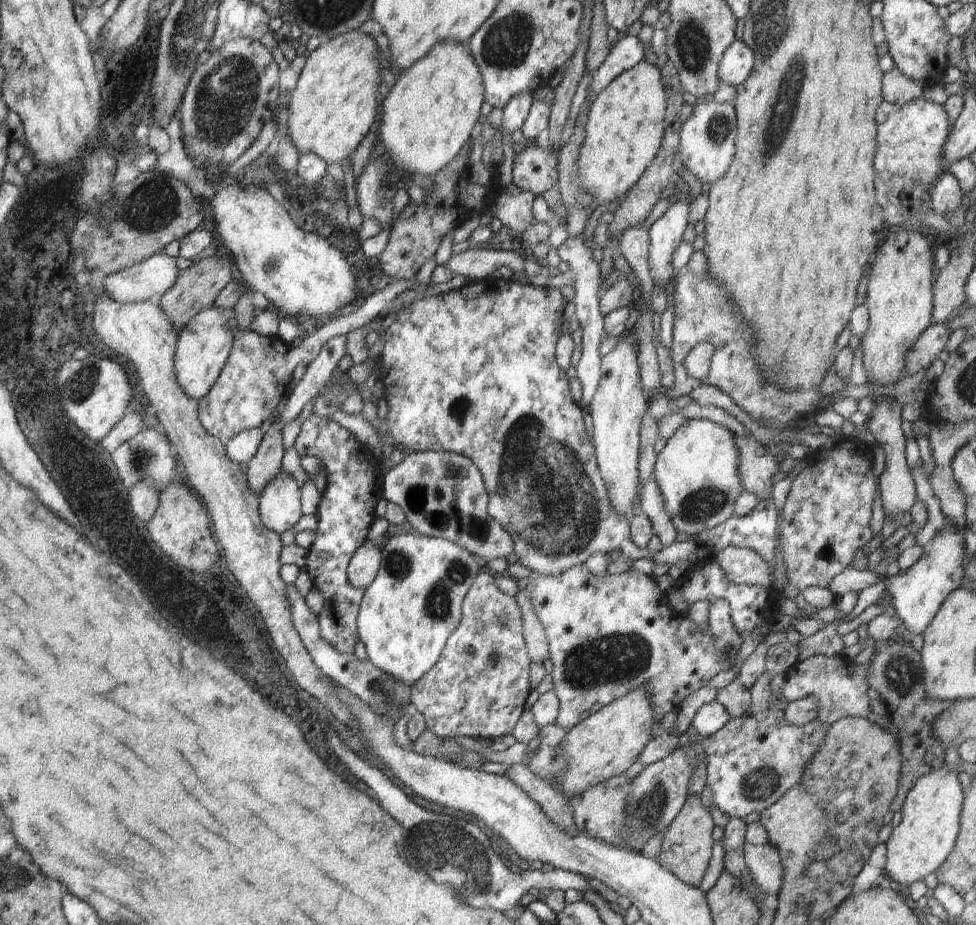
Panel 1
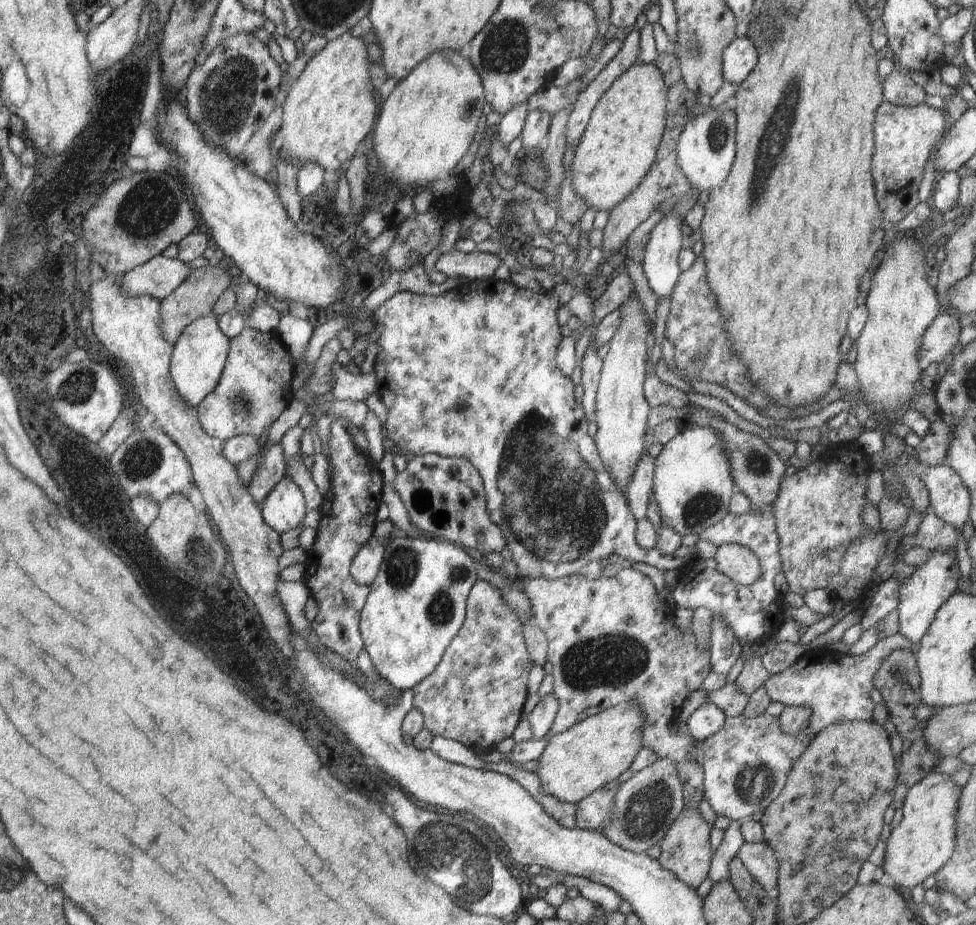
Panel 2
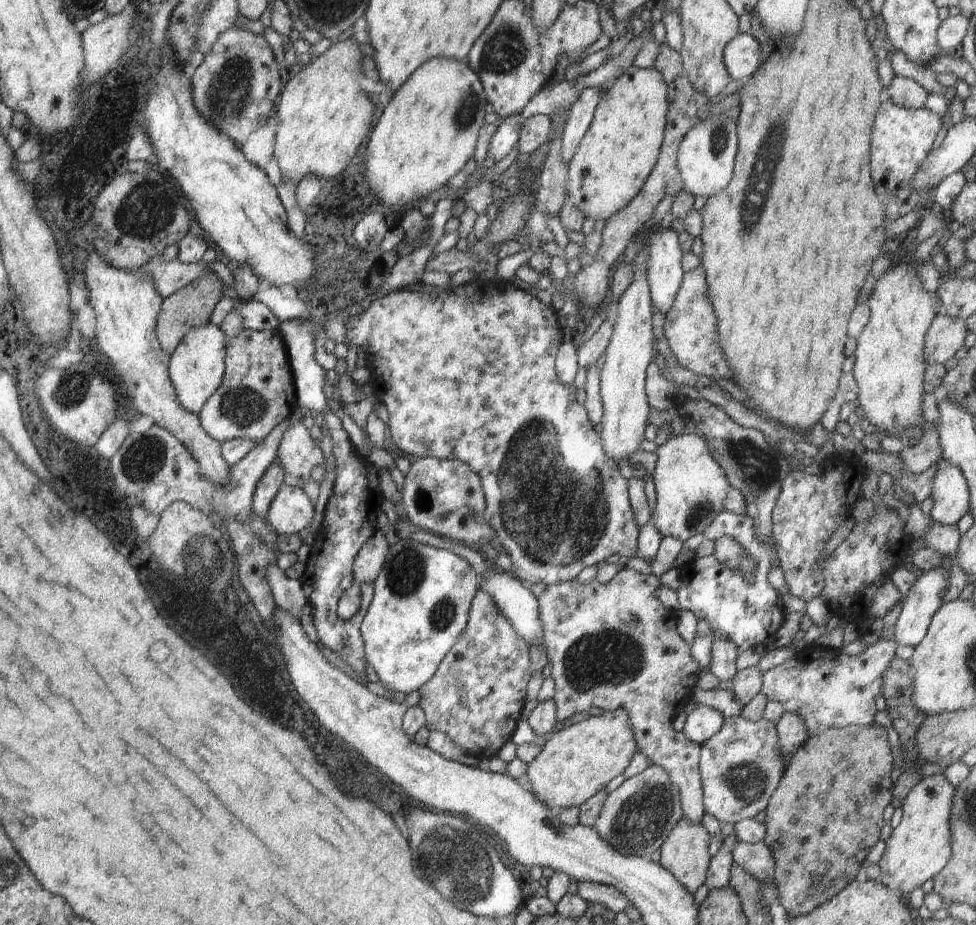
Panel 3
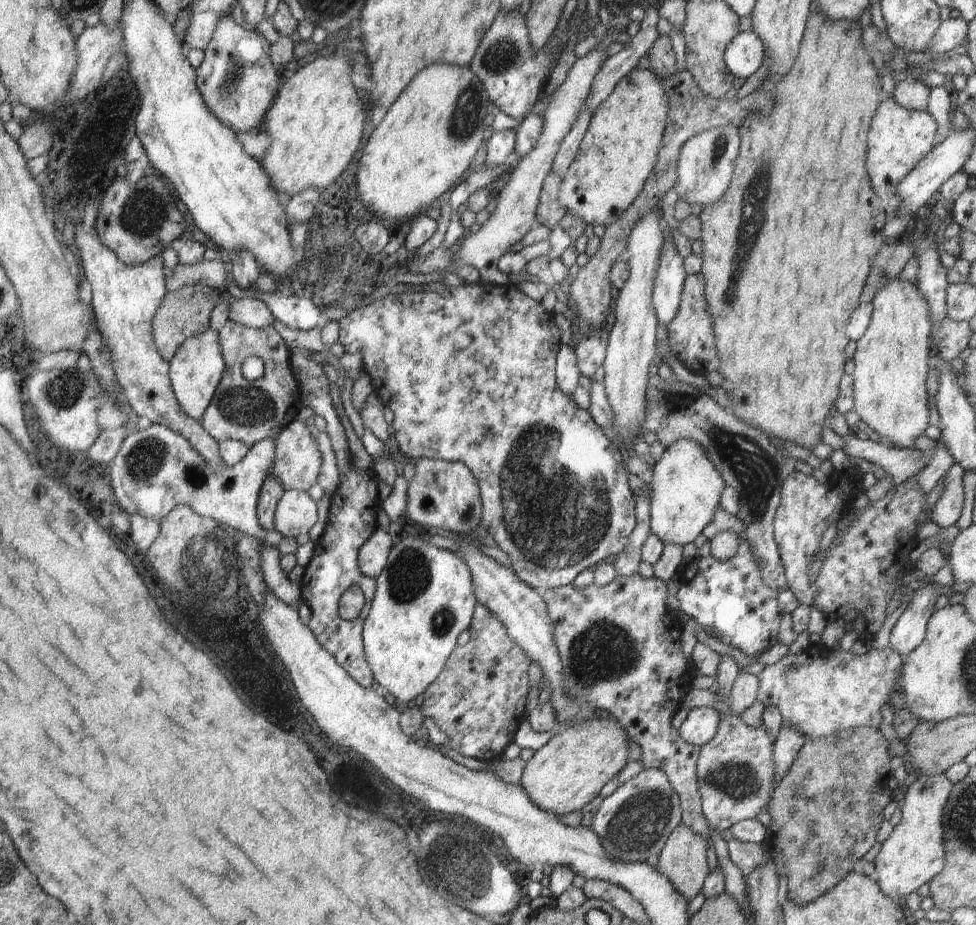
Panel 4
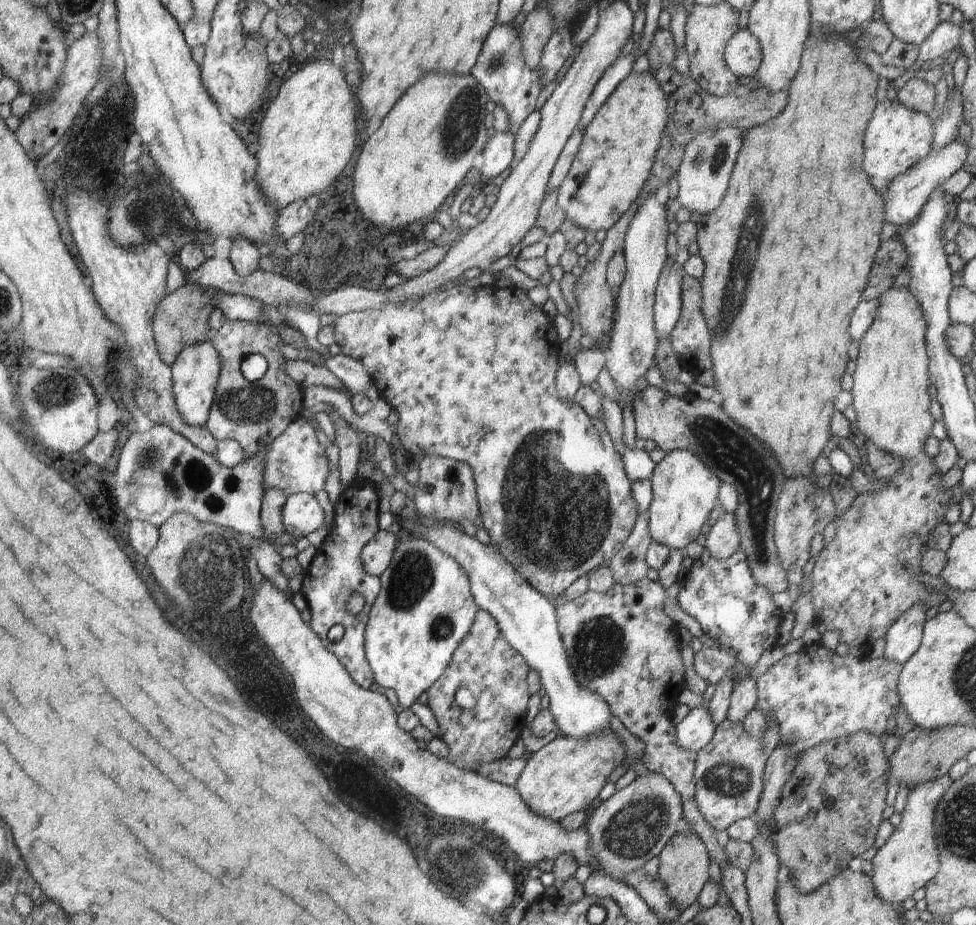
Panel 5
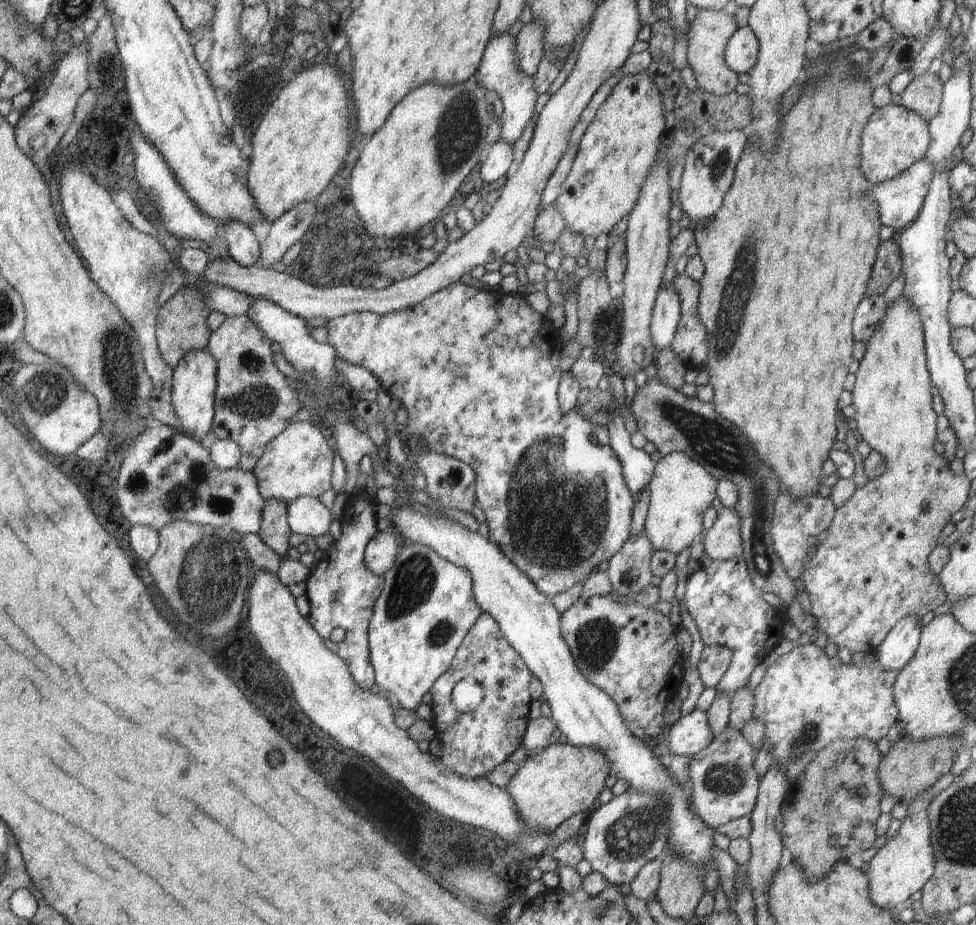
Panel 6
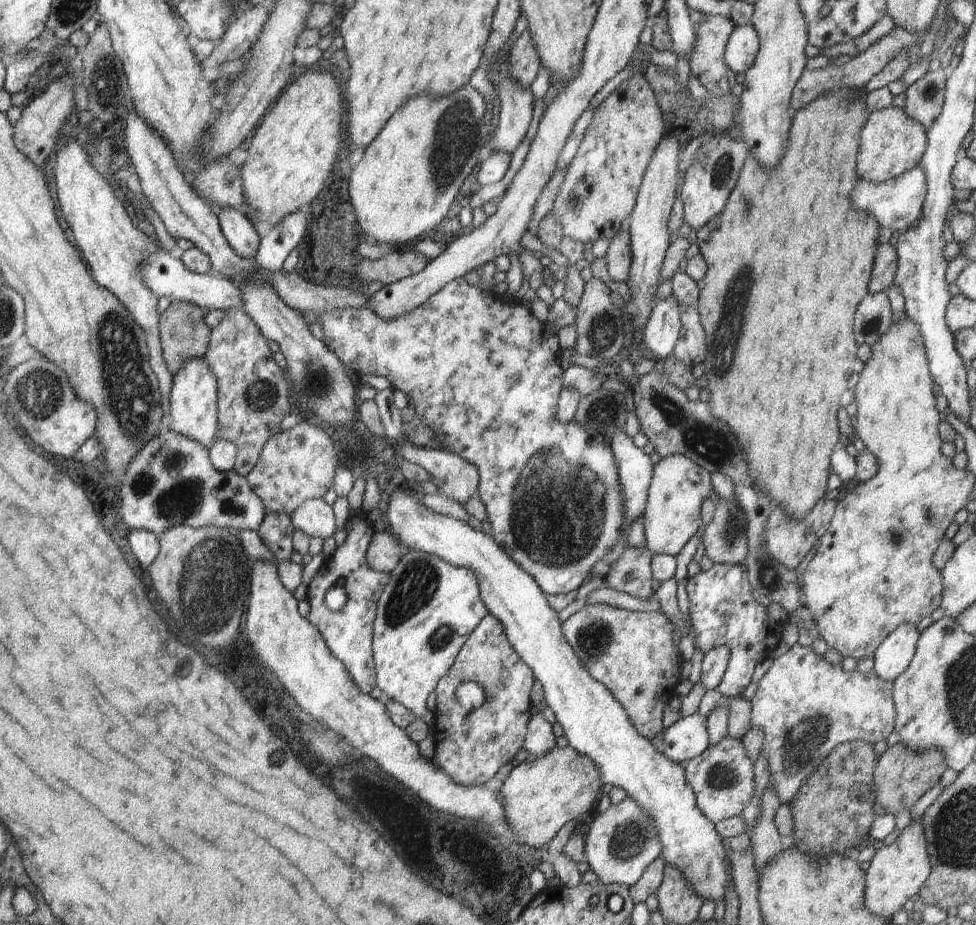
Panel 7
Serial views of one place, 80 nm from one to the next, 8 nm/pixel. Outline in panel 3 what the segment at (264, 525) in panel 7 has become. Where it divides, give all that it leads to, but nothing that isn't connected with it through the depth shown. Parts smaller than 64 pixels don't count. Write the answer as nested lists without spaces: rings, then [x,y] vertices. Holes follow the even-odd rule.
[[[278,458],[270,463],[270,466],[264,471],[261,479],[254,489],[252,499],[252,511],[256,513],[269,527],[267,522],[267,512],[271,502],[275,499],[279,488],[284,484],[284,471]]]

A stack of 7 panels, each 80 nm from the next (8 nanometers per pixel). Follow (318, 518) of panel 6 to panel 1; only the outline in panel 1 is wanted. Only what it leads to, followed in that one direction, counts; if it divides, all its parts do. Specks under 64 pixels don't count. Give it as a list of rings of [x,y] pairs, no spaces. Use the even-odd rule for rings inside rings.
[[[284,469],[257,496],[261,521],[279,535],[294,528],[302,517],[300,486]]]

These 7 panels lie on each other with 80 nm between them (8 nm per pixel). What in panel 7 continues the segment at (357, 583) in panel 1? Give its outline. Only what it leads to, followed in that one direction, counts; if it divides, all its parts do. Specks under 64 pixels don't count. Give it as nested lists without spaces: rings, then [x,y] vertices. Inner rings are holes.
[[[382,529],[376,530],[367,548],[370,568],[379,573],[389,573],[396,568],[401,556],[402,550],[396,538]]]

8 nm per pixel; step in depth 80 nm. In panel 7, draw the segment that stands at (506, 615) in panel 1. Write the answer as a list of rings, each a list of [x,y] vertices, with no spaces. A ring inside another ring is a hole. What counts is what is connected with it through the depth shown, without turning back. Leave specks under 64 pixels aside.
[[[488,613],[477,627],[467,636],[460,652],[456,655],[450,670],[437,682],[437,702],[434,710],[436,722],[432,728],[435,740],[434,762],[455,784],[472,786],[486,784],[505,764],[513,761],[514,755],[523,747],[527,733],[527,722],[530,720],[531,688],[536,680],[532,669],[520,658],[512,648],[502,628],[502,623]],[[461,682],[475,682],[485,692],[484,704],[472,712],[464,712],[463,706],[456,700],[456,687]]]

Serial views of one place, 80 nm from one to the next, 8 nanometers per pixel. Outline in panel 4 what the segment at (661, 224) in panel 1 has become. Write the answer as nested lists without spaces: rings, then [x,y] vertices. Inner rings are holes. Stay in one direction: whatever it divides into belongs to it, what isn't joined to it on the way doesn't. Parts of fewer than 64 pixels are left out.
[[[664,241],[653,280],[653,305],[657,319],[666,328],[676,316],[687,272],[683,258],[670,241]]]

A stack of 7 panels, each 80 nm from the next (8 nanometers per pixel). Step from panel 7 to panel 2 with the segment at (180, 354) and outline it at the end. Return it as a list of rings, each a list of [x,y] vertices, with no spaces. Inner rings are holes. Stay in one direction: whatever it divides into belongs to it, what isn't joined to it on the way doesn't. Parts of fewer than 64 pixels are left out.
[[[205,265],[197,269],[191,269],[189,275],[171,292],[166,298],[161,300],[160,316],[161,329],[163,337],[174,346],[178,337],[184,332],[184,329],[194,322],[198,317],[206,313],[213,312],[218,297],[230,285],[233,285],[230,273],[220,265]]]

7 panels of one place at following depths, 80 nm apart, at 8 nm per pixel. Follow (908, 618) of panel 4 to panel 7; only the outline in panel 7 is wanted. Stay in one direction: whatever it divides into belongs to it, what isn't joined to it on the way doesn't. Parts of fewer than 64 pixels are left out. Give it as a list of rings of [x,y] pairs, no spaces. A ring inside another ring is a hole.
[[[913,624],[897,626],[876,649],[873,671],[882,680],[893,682],[912,662],[920,635]]]

